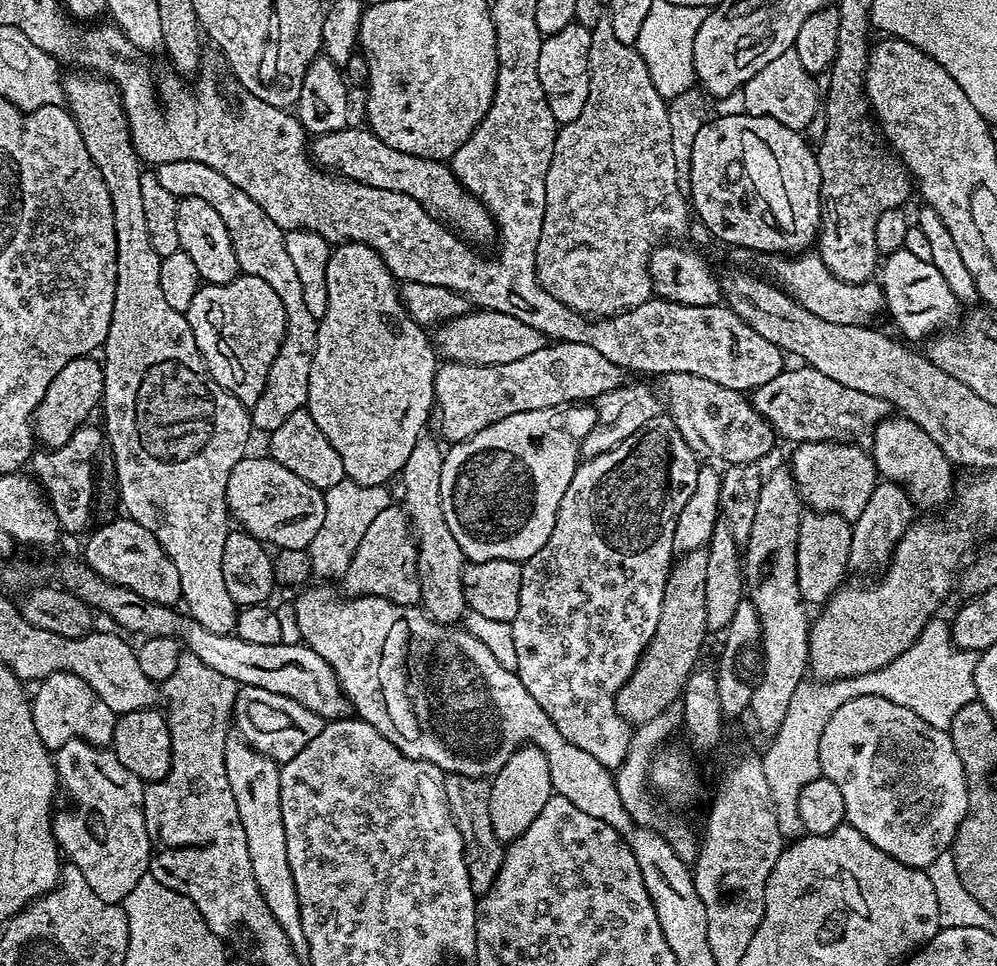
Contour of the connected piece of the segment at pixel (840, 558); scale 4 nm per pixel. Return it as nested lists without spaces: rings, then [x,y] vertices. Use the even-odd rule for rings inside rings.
[[[809,511],[800,521],[796,543],[796,578],[805,605],[823,606],[845,583],[844,572],[849,571],[852,525],[832,512]]]

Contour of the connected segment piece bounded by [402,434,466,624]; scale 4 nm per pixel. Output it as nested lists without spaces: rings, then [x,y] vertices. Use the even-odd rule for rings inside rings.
[[[425,434],[410,450],[402,473],[404,501],[402,507],[408,513],[408,523],[416,537],[416,565],[420,575],[420,604],[433,620],[440,624],[456,624],[465,615],[462,574],[465,559],[450,526],[446,526],[446,514],[442,514],[442,462],[444,452]]]

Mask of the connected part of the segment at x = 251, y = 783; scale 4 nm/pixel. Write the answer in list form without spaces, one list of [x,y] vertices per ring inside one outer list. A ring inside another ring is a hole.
[[[230,738],[226,742],[226,774],[230,778],[230,790],[234,790],[234,802],[238,805],[238,818],[242,818],[242,830],[246,830],[246,846],[250,846],[250,866],[254,866],[254,882],[258,882],[258,890],[274,918],[278,918],[278,926],[282,926],[286,938],[297,950],[304,948],[304,935],[302,934],[302,918],[298,906],[298,890],[294,890],[294,874],[290,874],[290,858],[286,858],[286,830],[282,826],[282,810],[280,809],[280,765],[271,760],[266,754],[262,754],[257,748],[251,748],[245,740]]]

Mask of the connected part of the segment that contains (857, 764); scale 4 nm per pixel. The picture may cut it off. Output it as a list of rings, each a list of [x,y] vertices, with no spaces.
[[[865,694],[847,700],[826,722],[818,746],[820,770],[842,794],[844,818],[871,844],[908,868],[927,870],[938,854],[949,851],[958,826],[968,809],[968,787],[962,770],[962,758],[954,750],[951,735],[945,729],[922,722],[914,710],[898,706],[881,696]]]

